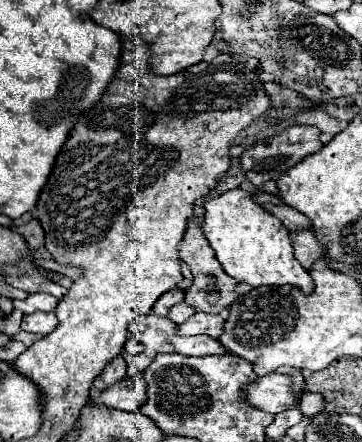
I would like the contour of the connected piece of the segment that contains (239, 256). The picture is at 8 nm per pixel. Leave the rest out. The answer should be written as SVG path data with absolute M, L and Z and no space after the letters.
M230 190L210 202L206 202L206 216L202 232L210 242L224 272L238 282L258 286L296 286L304 294L312 294L314 282L304 266L294 258L294 250L288 238L288 230L278 218L254 204L252 194L246 190Z

